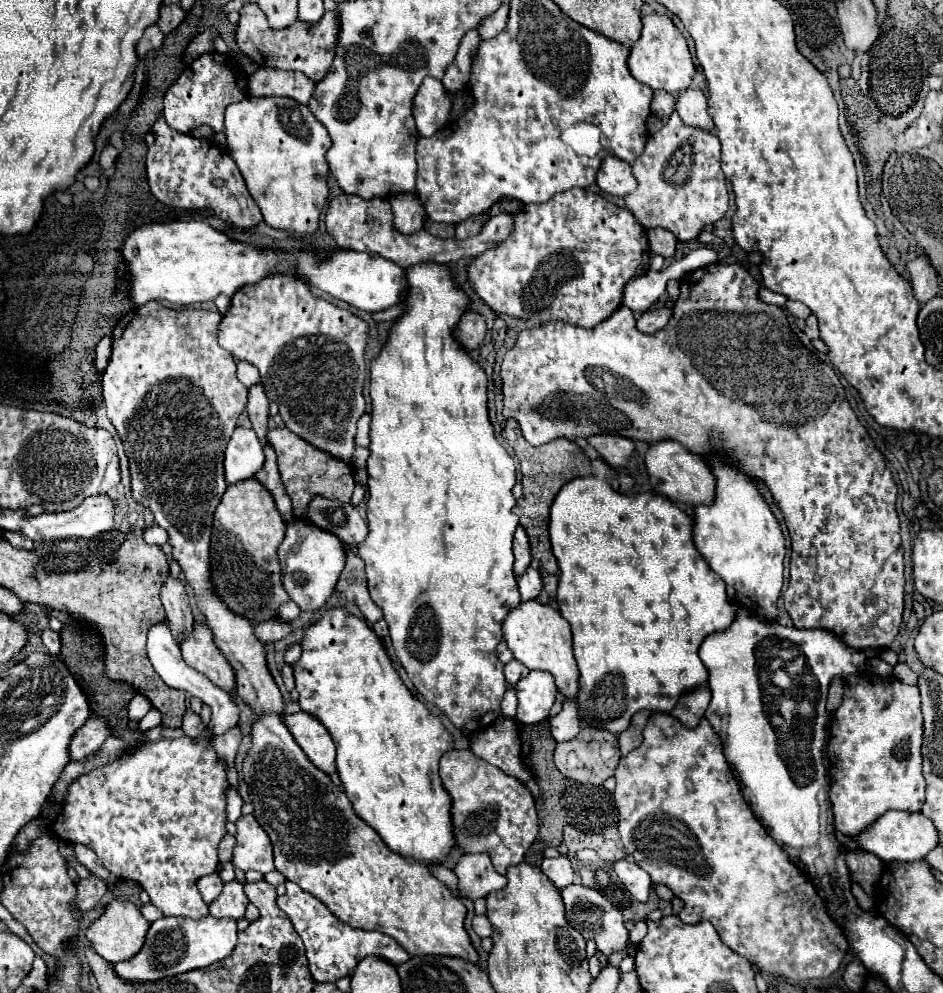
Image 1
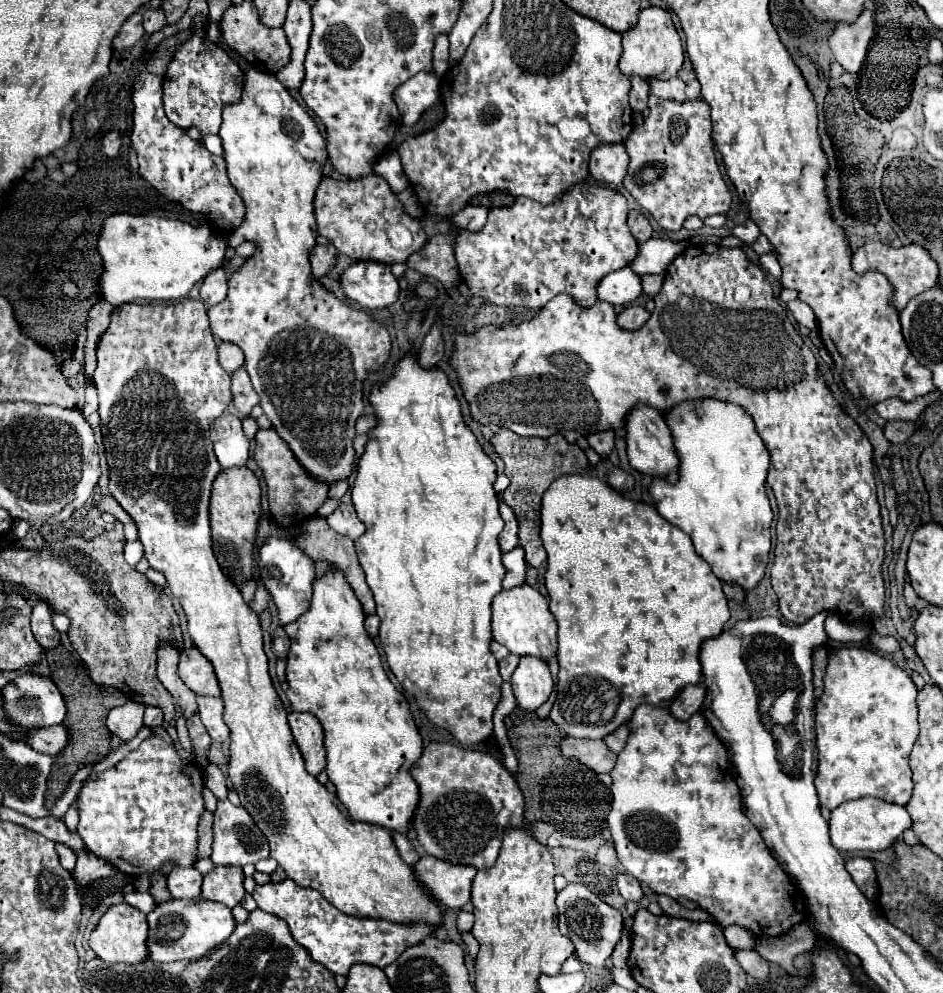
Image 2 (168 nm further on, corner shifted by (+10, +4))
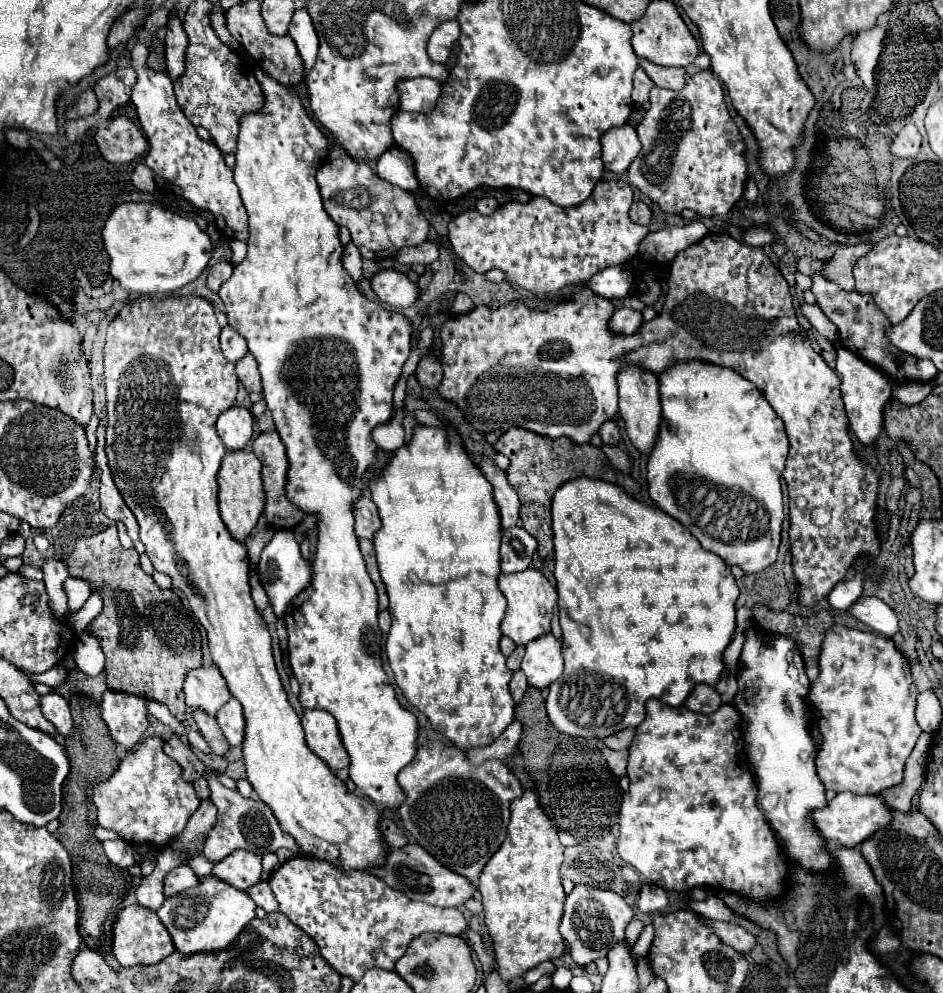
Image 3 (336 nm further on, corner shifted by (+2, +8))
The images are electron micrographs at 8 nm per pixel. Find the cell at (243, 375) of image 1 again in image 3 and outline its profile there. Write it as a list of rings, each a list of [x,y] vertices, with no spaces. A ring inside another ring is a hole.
[[[230,326],[222,328],[222,334],[220,334],[220,346],[222,346],[224,356],[226,356],[230,362],[238,362],[238,360],[242,360],[242,358],[248,354],[246,340],[240,338],[238,332],[234,332]]]

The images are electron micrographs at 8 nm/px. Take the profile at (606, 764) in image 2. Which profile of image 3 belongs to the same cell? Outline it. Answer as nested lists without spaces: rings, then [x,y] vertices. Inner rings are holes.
[[[598,742],[598,750],[604,754],[610,770],[616,774],[616,776],[624,776],[626,774],[626,760],[628,760],[628,750],[610,750],[606,748],[602,742]]]

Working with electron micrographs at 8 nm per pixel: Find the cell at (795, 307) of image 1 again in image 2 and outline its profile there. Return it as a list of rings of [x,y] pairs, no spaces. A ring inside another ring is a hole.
[[[792,300],[792,302],[788,302],[788,310],[792,312],[792,316],[796,318],[798,324],[806,326],[808,330],[816,330],[816,328],[818,328],[818,326],[816,326],[816,316],[814,316],[812,308],[810,308],[808,304],[804,304],[802,300]]]

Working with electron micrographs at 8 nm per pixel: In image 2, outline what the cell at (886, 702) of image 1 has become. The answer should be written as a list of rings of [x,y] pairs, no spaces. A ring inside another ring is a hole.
[[[830,648],[824,692],[816,700],[816,748],[818,772],[816,788],[820,804],[834,810],[846,800],[874,796],[892,804],[906,806],[912,796],[912,772],[908,768],[910,750],[918,738],[916,686],[912,678],[890,656],[876,654],[868,648]]]

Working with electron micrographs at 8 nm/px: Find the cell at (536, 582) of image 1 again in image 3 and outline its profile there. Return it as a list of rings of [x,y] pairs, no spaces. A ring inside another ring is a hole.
[[[514,526],[512,530],[502,530],[500,564],[504,574],[526,570],[530,566],[534,552],[536,552],[536,540],[524,528]]]

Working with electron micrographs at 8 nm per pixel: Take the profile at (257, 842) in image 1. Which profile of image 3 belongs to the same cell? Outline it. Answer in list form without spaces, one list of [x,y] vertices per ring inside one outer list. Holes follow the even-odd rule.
[[[208,778],[208,786],[210,786],[210,798],[218,808],[218,822],[210,830],[208,840],[204,844],[204,856],[210,862],[216,864],[226,856],[230,856],[234,850],[248,850],[258,856],[264,856],[266,852],[276,852],[278,848],[290,848],[292,852],[296,852],[294,840],[290,840],[290,836],[286,836],[280,830],[278,820],[274,818],[274,814],[266,804],[254,798],[242,798],[238,790],[224,788],[216,778]]]

